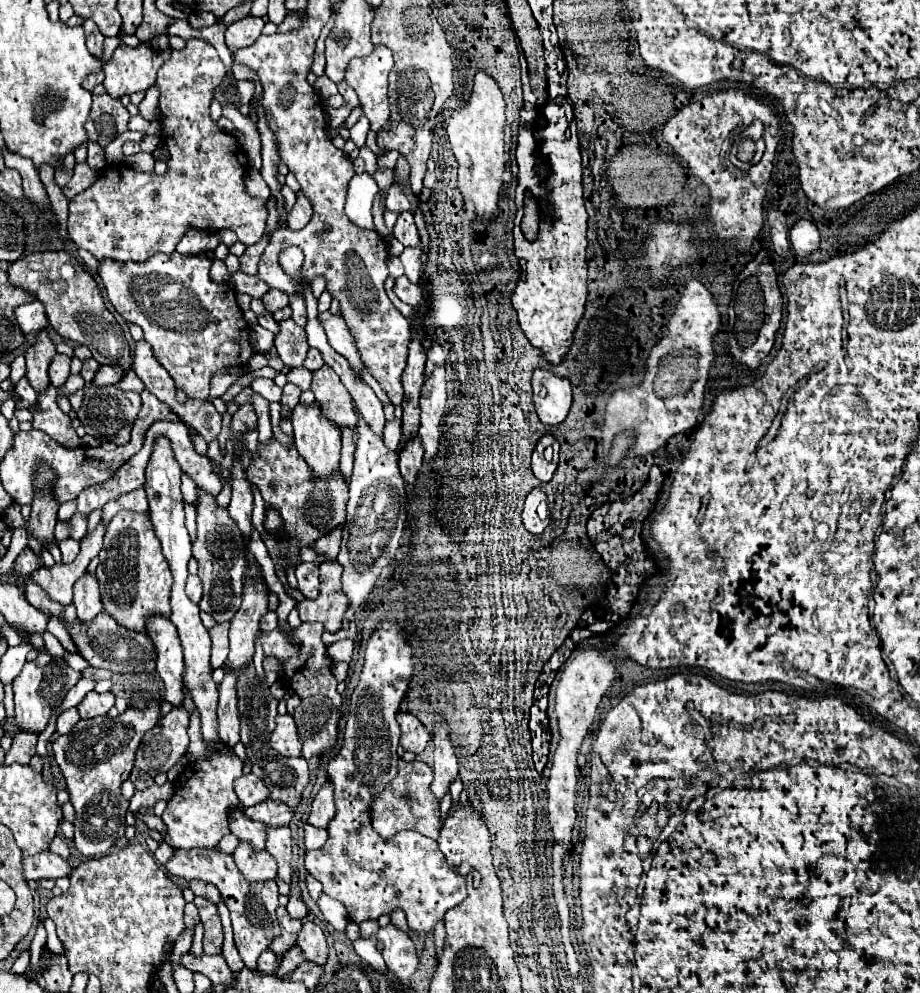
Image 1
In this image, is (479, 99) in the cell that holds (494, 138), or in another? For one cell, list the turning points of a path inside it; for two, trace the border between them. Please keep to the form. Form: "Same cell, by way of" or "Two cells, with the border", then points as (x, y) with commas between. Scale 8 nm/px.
Same cell, by way of (491, 119)

